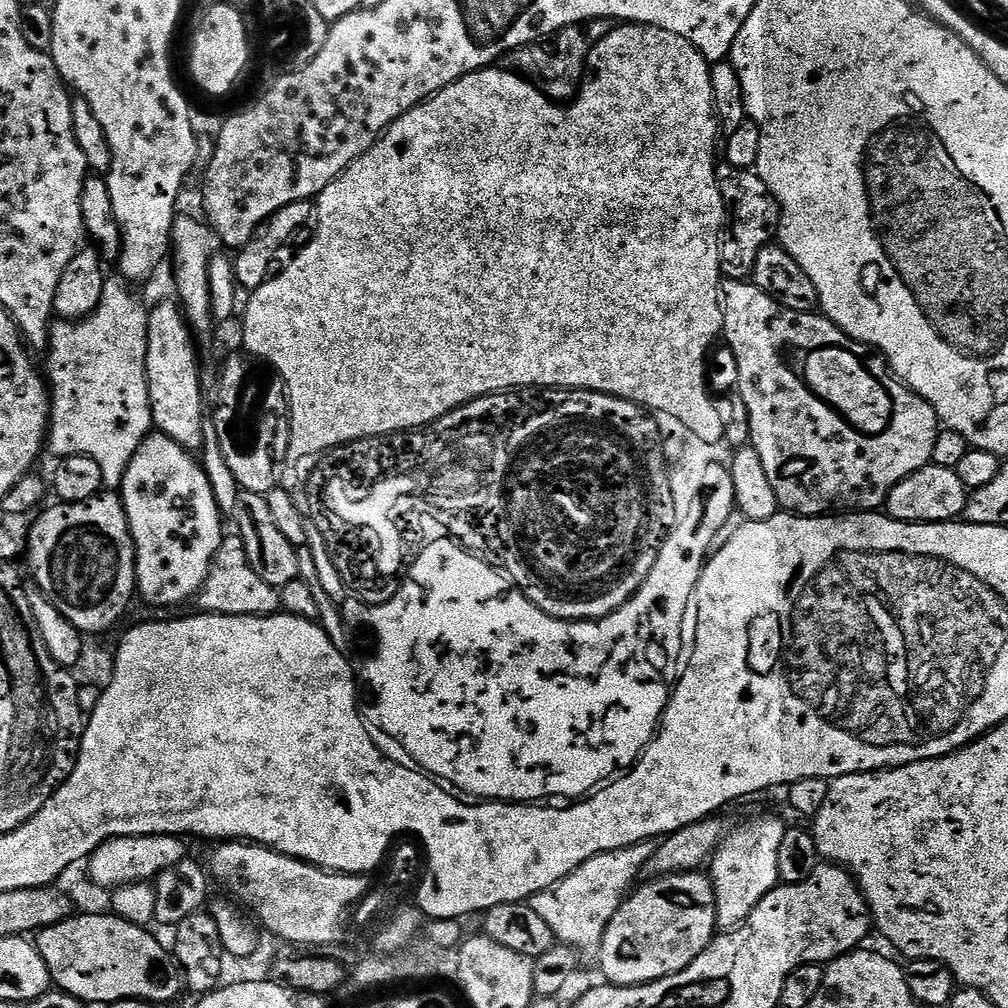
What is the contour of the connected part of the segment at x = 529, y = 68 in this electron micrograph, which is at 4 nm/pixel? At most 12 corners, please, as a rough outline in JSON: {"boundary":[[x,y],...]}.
{"boundary":[[585,20],[507,53],[507,71],[557,102],[580,93],[613,21]]}

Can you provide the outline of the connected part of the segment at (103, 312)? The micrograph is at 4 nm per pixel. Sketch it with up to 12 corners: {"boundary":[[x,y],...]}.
{"boundary":[[119,274],[48,333],[56,458],[119,489],[153,431],[149,309]]}

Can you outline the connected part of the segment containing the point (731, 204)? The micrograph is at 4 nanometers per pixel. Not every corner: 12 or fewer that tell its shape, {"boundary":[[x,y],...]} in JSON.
{"boundary":[[717,167],[720,274],[751,277],[780,203],[754,170]]}

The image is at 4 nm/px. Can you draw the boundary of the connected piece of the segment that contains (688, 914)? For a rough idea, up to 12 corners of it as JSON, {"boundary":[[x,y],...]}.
{"boundary":[[703,871],[641,883],[600,939],[609,984],[690,966],[717,932]]}

